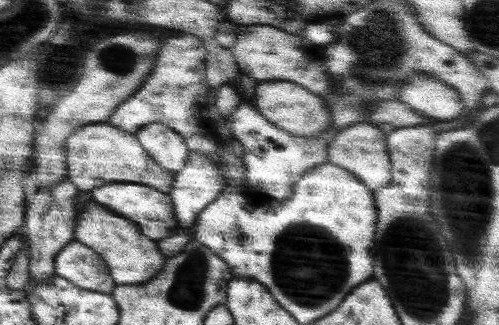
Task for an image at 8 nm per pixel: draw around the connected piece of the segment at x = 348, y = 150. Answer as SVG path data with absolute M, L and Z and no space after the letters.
M359 123L340 130L337 136L329 144L328 160L336 166L342 166L352 172L356 178L361 179L370 188L381 189L390 184L392 176L392 160L389 158L388 139L378 126L373 123Z

